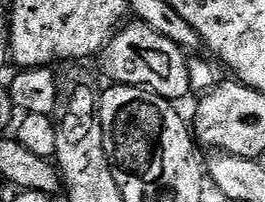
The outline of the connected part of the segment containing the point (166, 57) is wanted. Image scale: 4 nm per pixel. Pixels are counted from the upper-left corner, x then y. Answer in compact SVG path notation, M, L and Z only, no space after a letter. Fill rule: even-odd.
M137 23L123 24L100 54L102 73L111 77L109 80L113 84L146 89L171 103L178 103L181 97L191 96L186 59L187 54L180 47L176 47L176 43L164 39L164 35L156 35L152 27Z

